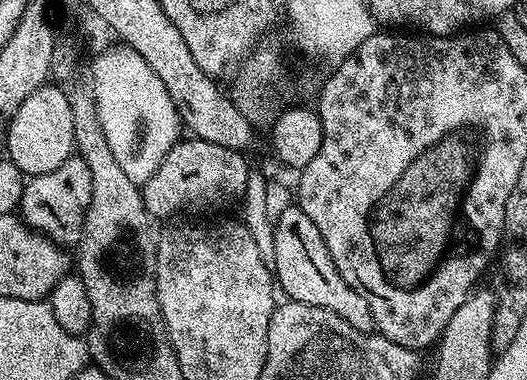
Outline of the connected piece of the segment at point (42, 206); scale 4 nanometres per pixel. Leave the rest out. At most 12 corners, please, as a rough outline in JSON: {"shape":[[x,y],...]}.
{"shape":[[82,156],[23,185],[24,224],[78,245],[93,194]]}

